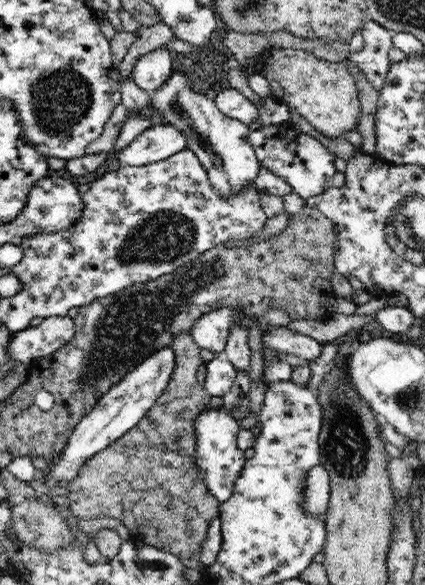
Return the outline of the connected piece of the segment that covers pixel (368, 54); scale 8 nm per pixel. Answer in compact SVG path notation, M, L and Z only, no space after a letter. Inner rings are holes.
M372 20L364 23L361 33L364 39L363 48L350 52L348 61L356 64L364 79L380 92L393 65L388 55L393 47L393 33Z

